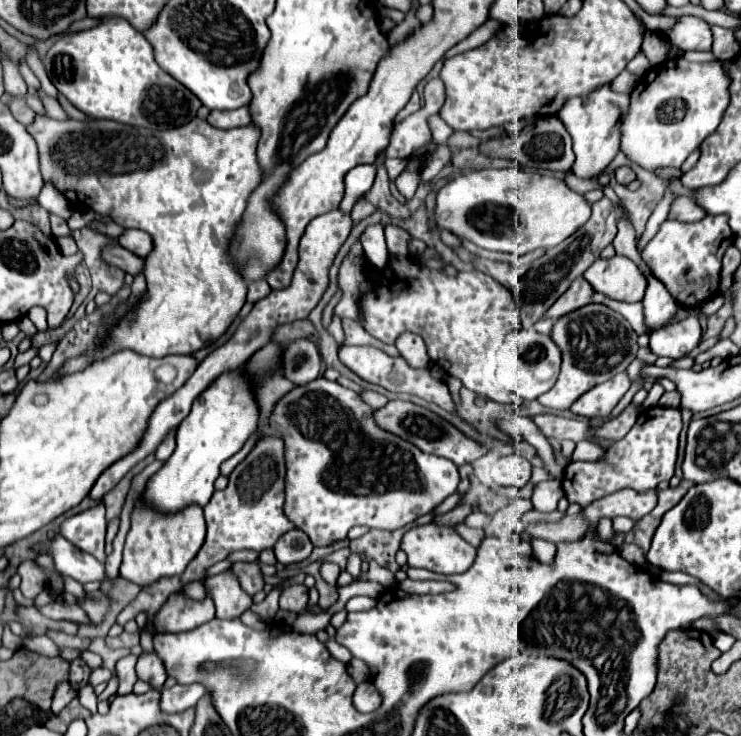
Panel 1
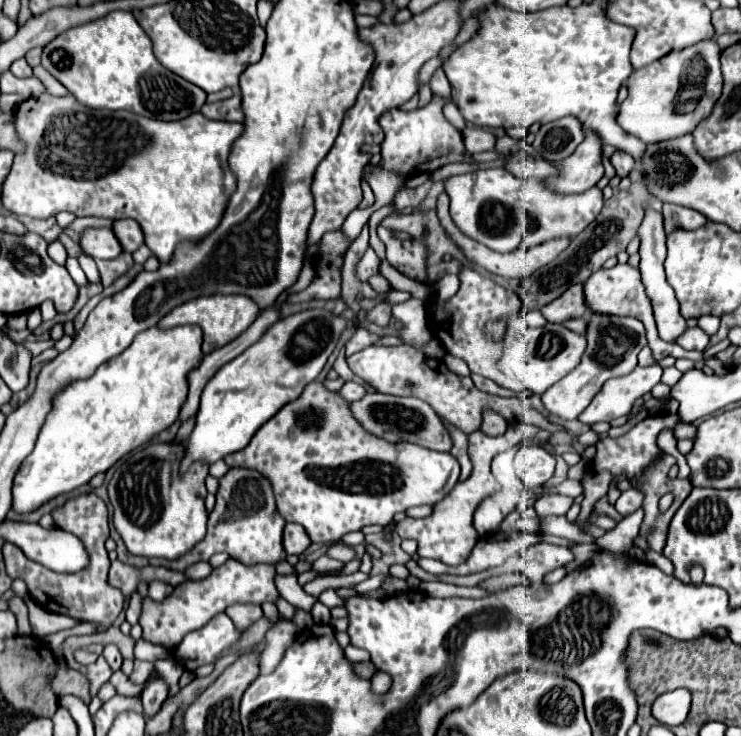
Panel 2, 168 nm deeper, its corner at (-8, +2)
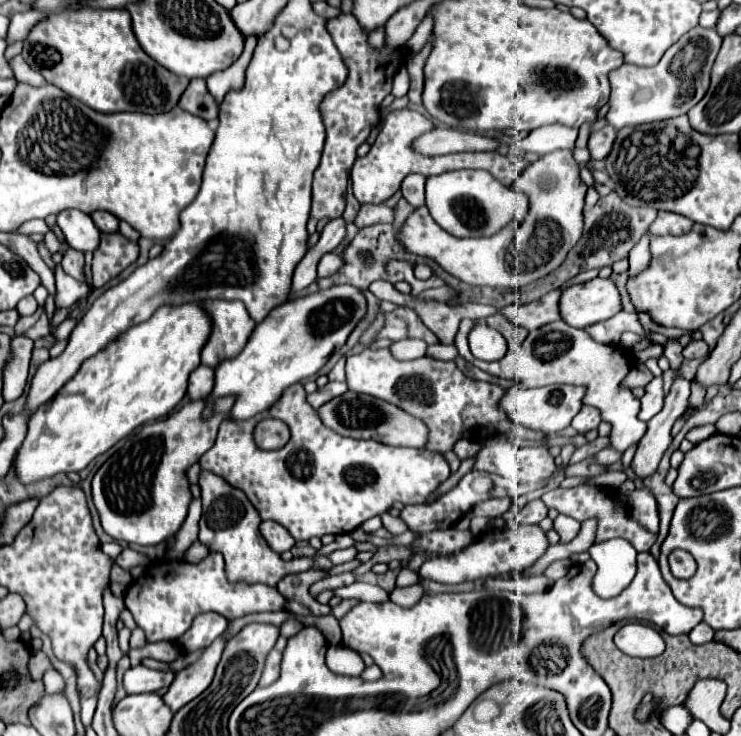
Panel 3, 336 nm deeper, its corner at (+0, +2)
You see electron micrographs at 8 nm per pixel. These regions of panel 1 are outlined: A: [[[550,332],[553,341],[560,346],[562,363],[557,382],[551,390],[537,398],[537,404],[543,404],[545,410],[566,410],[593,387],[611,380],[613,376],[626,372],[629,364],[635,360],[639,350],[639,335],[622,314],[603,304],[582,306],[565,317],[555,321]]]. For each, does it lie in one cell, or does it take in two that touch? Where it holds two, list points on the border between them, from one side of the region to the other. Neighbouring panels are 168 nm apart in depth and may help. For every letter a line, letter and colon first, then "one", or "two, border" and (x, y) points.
A: one

